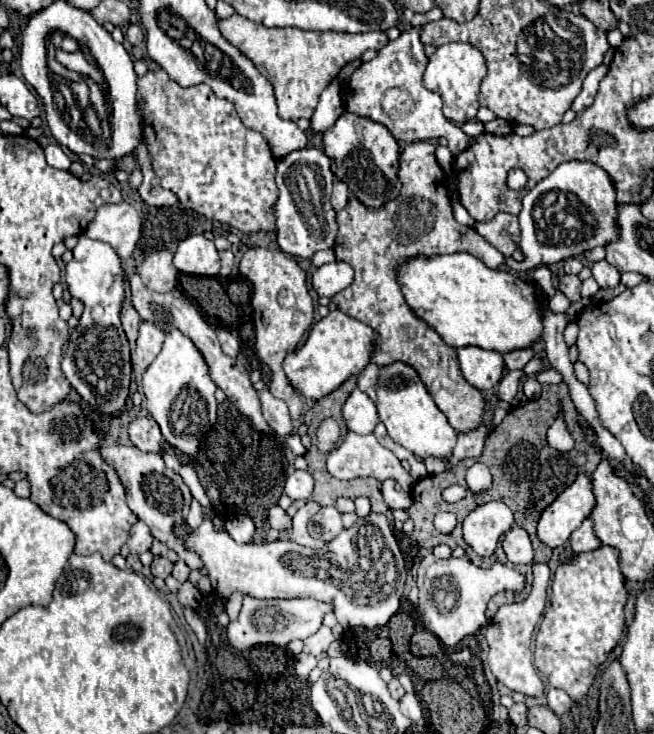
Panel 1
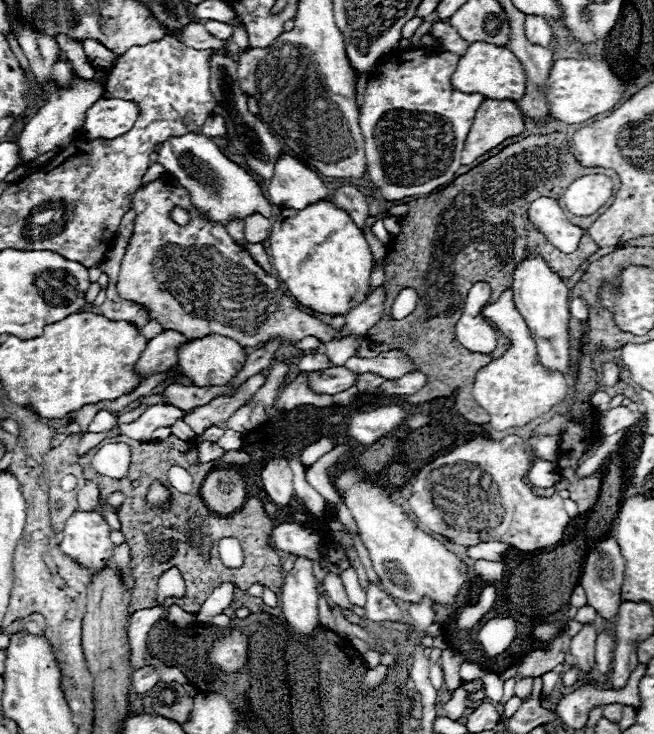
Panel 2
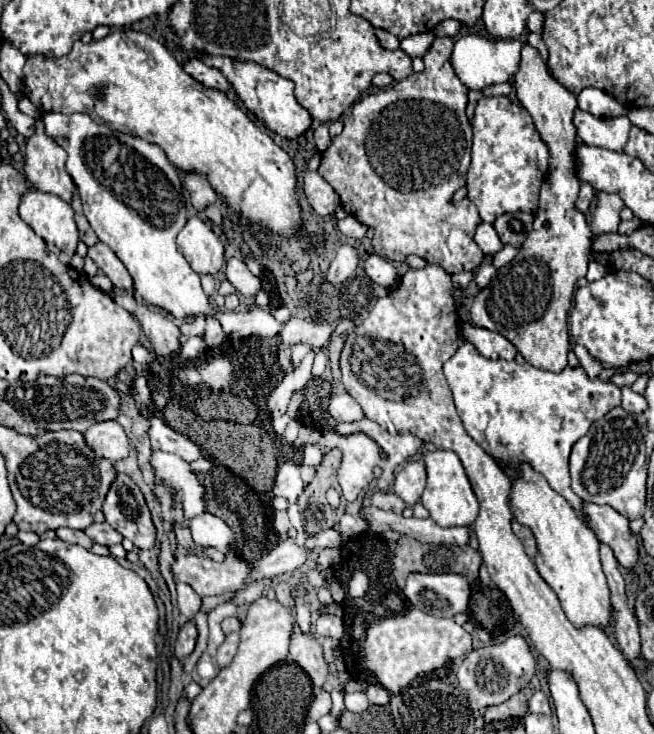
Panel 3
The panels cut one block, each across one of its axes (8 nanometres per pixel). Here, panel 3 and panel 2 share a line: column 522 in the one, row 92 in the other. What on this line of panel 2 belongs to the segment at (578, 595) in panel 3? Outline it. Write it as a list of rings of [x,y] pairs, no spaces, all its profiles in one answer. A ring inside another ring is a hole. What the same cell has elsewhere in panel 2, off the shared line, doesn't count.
[[[474,42],[470,44],[468,52],[460,56],[458,68],[452,76],[452,86],[466,94],[482,94],[490,100],[514,100],[518,102],[526,92],[526,72],[520,60],[502,46]]]

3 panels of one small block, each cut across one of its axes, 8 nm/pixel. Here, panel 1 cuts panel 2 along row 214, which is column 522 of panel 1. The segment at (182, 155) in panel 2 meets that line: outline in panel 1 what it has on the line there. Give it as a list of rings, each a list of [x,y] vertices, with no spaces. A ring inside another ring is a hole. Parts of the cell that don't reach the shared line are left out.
[[[564,162],[524,196],[524,208],[520,212],[520,248],[526,260],[516,262],[507,257],[505,264],[516,272],[526,272],[536,266],[550,266],[566,258],[576,258],[596,246],[616,242],[620,238],[616,218],[618,202],[610,174],[592,162]],[[552,218],[556,218],[556,222],[552,222]]]

